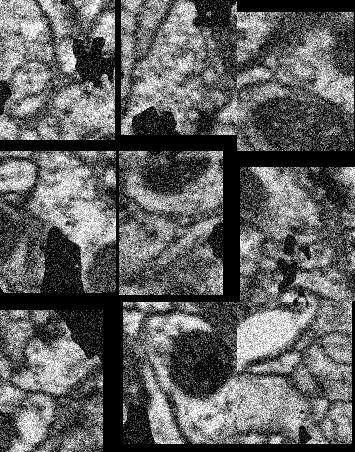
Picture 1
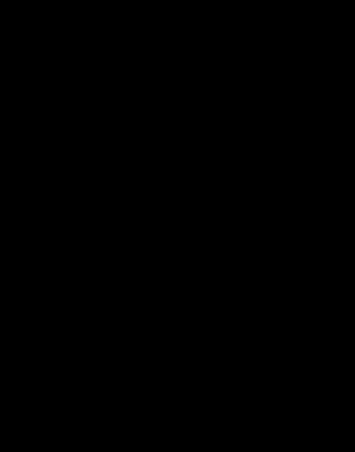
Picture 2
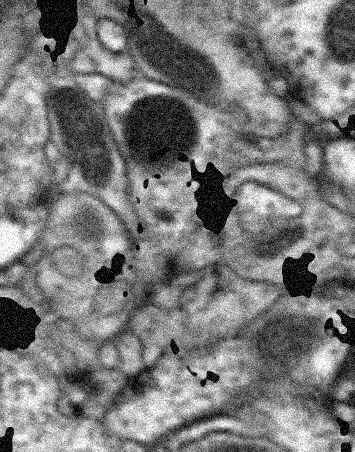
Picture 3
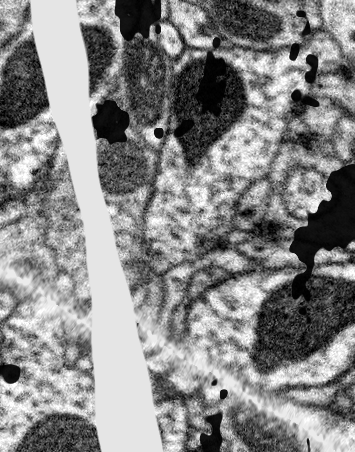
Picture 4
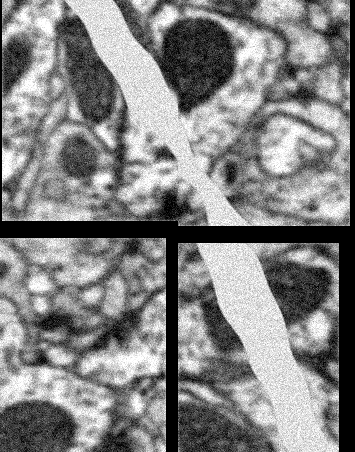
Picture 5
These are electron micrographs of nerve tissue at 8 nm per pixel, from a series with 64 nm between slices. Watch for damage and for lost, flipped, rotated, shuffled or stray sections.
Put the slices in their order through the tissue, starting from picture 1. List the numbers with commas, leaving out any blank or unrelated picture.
1, 3, 5, 4

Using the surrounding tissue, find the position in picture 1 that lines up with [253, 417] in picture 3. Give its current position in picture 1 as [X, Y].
[293, 67]

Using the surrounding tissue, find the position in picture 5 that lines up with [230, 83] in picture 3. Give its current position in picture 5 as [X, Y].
[271, 12]

